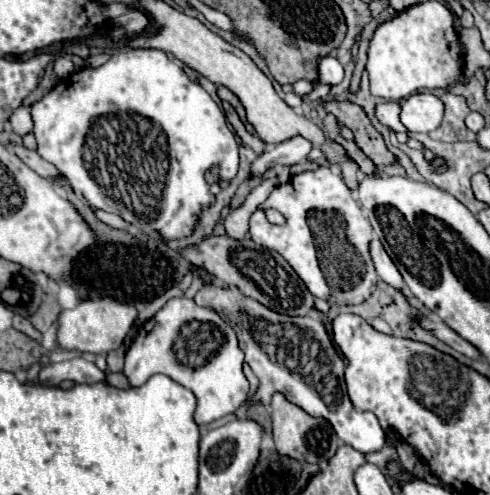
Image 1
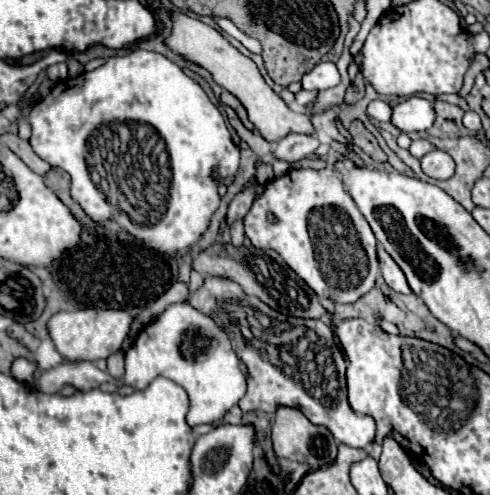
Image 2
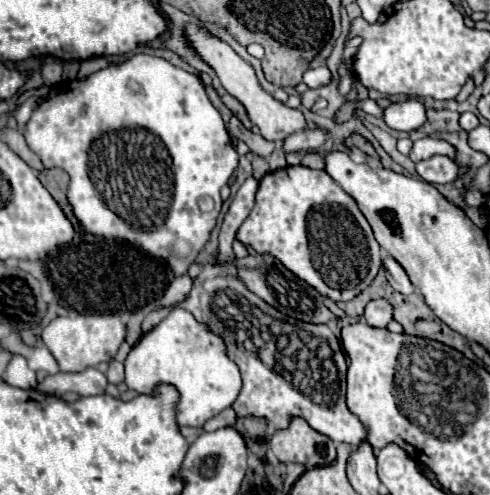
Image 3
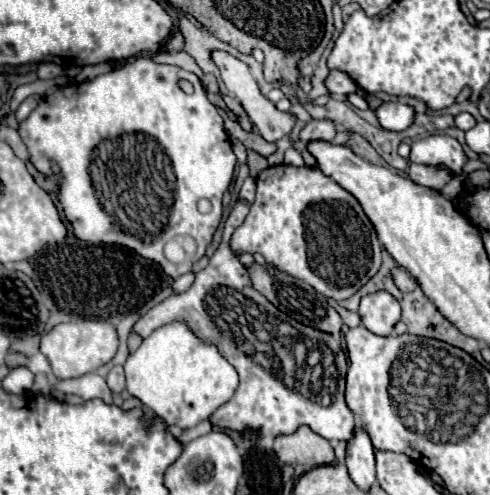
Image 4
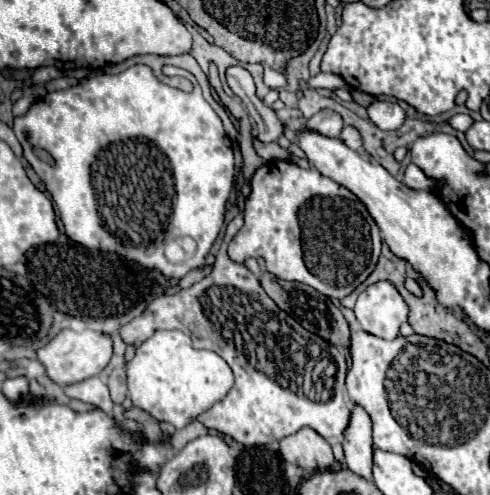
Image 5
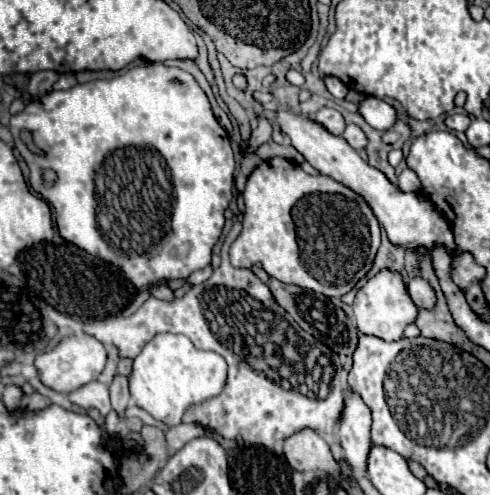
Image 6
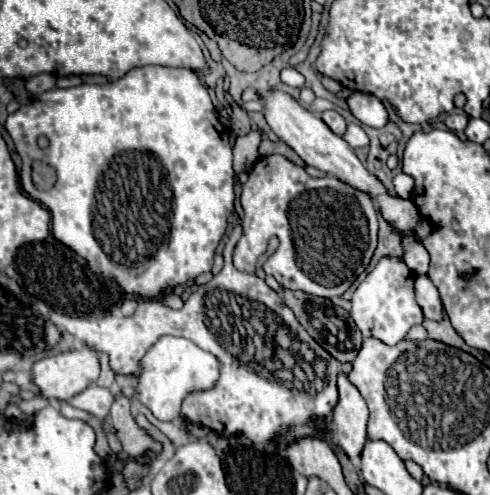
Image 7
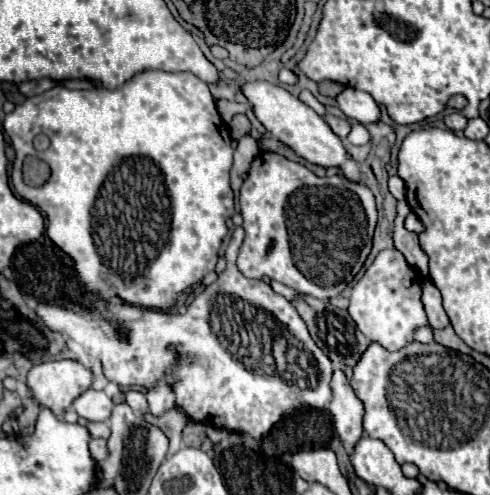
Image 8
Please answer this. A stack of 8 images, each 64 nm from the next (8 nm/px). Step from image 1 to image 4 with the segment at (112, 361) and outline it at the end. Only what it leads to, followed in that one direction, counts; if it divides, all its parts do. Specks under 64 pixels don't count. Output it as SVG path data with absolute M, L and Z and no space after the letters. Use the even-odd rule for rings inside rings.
M114 366L106 378L108 382L108 388L114 392L114 394L122 394L122 390L126 388L126 382L124 382L124 370L122 366Z

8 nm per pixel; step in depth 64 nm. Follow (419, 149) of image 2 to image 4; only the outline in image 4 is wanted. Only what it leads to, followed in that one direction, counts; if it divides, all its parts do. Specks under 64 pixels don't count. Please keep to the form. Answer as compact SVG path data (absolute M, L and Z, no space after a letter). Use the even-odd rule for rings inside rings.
M434 134L434 136L412 142L410 162L446 168L454 176L458 176L462 174L468 158L456 138L446 136L446 134Z

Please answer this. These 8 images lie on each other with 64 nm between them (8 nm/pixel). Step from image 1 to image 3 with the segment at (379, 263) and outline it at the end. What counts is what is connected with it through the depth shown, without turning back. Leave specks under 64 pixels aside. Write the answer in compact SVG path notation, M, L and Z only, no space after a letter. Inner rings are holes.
M384 256L384 266L386 266L386 278L390 282L390 286L402 294L412 294L412 282L408 280L408 274L404 272L404 268L392 258L392 256Z

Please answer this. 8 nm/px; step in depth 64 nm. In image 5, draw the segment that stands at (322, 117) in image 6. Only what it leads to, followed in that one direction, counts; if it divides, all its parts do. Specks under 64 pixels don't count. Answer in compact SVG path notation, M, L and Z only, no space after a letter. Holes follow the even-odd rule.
M324 108L324 110L320 110L318 114L314 114L314 116L306 122L306 128L316 130L316 132L320 132L320 134L324 134L324 136L336 138L336 136L340 136L340 132L342 132L342 128L344 128L344 122L342 122L342 116L340 116L340 114L336 114L334 110Z

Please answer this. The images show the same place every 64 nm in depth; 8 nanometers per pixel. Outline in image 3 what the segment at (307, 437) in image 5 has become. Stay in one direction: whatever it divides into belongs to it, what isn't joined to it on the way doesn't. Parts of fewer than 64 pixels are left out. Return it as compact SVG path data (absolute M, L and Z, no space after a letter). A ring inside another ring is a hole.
M294 418L286 430L276 430L270 446L280 462L298 462L306 468L328 466L336 458L332 440L312 430L302 418Z

